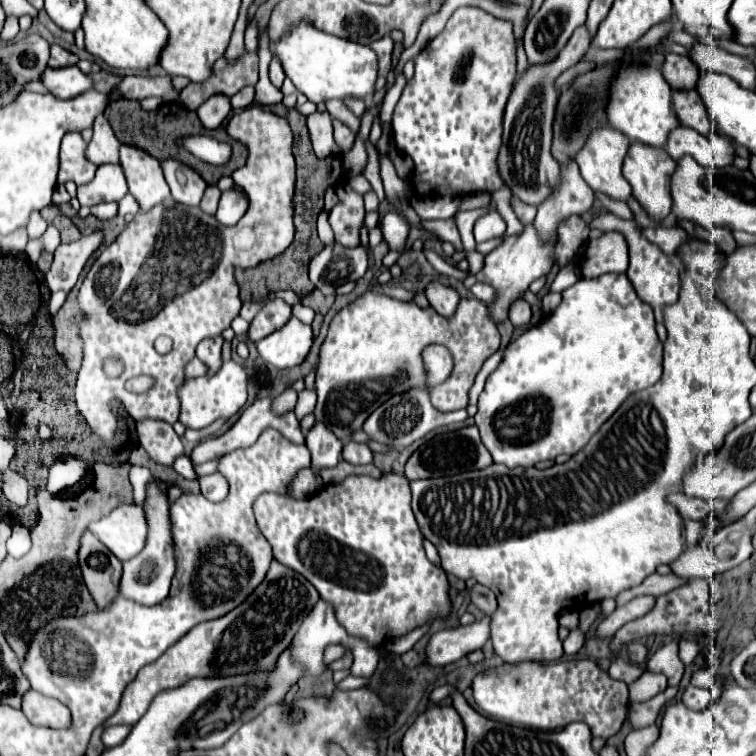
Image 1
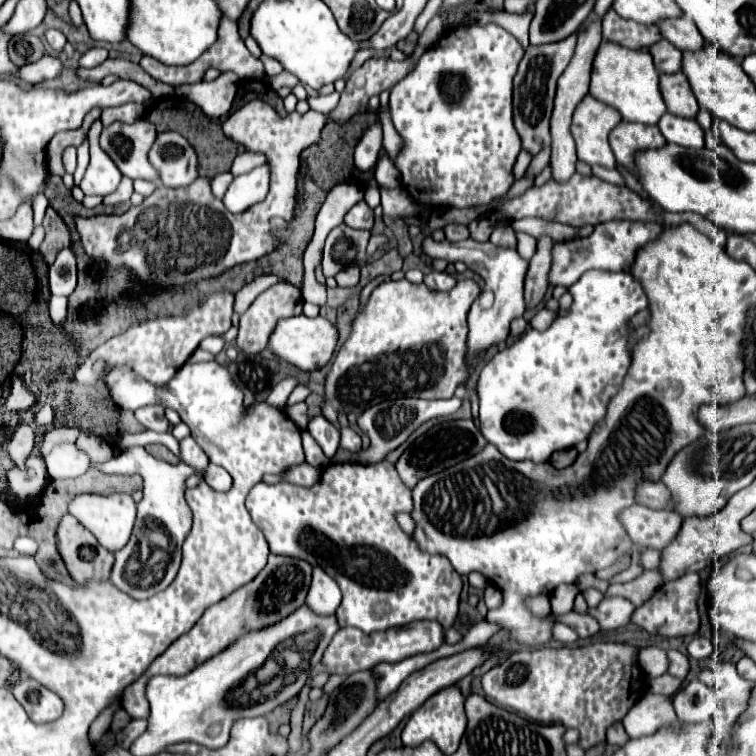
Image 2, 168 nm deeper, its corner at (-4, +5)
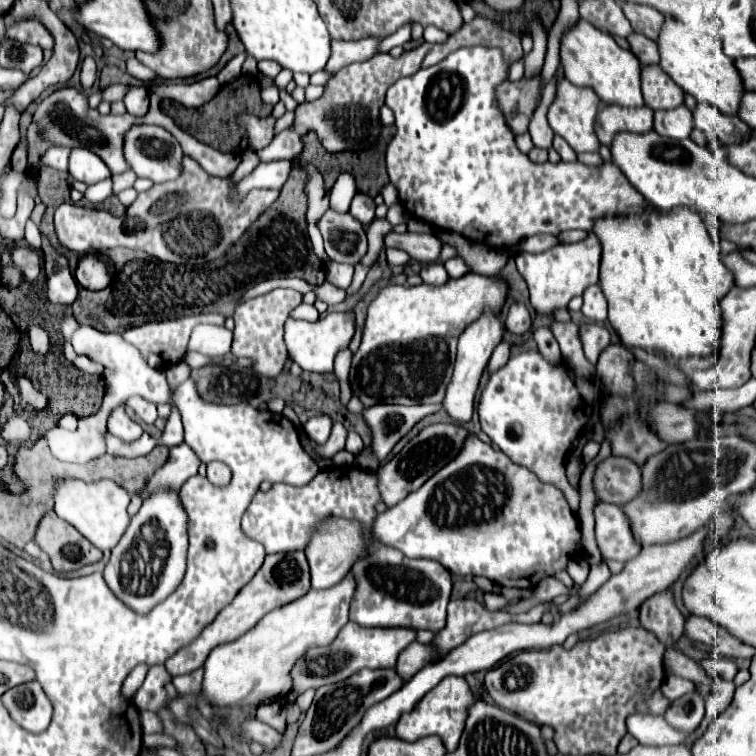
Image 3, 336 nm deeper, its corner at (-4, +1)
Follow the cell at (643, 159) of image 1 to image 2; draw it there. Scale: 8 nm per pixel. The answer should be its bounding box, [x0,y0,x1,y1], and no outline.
[608,122,666,174]

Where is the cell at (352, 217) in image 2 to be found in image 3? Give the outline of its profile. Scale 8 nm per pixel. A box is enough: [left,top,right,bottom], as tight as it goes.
[350,192,376,226]

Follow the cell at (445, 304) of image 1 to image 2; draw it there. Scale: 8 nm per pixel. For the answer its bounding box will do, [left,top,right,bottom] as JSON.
[424,272,456,292]

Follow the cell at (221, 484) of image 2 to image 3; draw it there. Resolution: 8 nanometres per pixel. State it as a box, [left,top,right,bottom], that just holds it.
[208,462,232,488]

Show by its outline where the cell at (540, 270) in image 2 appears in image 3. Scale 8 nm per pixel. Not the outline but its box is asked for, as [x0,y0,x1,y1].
[506,302,532,334]

